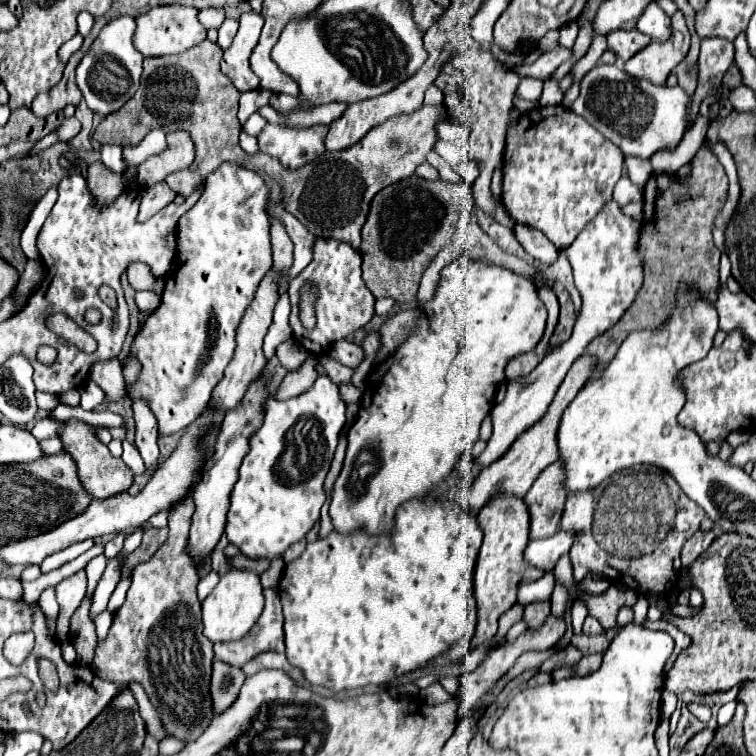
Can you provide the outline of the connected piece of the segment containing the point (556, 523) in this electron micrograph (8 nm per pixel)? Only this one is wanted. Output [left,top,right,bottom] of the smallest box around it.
[524,462,566,540]

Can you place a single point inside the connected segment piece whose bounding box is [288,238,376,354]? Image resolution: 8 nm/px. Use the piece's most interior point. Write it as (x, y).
(345, 304)

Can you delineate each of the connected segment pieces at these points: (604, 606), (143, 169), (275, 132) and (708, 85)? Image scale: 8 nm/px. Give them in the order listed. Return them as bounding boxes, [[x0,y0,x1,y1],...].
[[580,584,638,630],[138,130,194,188],[258,124,328,170],[690,38,734,127]]

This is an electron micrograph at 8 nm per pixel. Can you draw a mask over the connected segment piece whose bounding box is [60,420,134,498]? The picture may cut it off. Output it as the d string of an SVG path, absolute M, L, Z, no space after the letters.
M68 420L68 426L62 430L60 438L64 440L66 452L72 454L72 458L78 464L78 474L80 474L80 480L84 482L84 488L94 498L108 498L110 494L118 494L118 492L124 492L130 488L134 472L120 458L114 458L110 454L108 446L96 438L92 426L84 424L80 420Z

